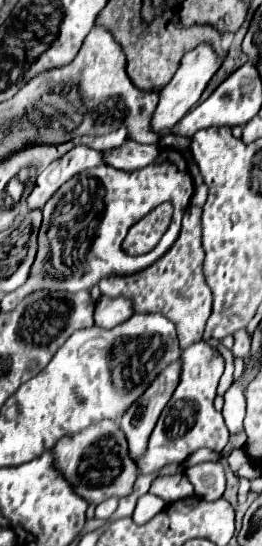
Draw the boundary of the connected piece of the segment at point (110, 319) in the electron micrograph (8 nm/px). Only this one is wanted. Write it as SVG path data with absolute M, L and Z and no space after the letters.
M100 297L96 301L96 311L94 311L94 321L96 325L108 329L108 327L116 327L118 323L126 321L132 313L130 301L118 297L118 299L110 299L110 297Z

